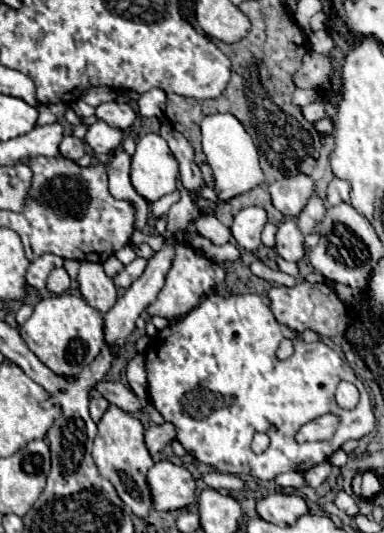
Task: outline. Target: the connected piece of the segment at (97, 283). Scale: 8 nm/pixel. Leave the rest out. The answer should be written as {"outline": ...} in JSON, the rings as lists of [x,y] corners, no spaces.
{"outline":[[[81,261],[77,283],[83,299],[101,313],[107,313],[109,307],[113,307],[117,301],[117,289],[99,263]]]}

